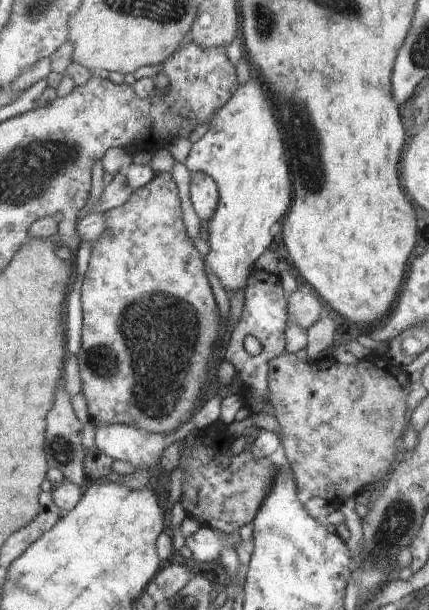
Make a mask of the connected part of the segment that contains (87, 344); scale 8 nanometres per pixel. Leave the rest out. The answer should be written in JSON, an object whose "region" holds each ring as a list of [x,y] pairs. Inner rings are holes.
{"region":[[[158,173],[149,183],[132,191],[123,205],[114,207],[103,215],[105,218],[104,230],[93,243],[88,269],[81,287],[82,342],[80,343],[80,350],[76,354],[80,380],[83,384],[81,392],[87,400],[87,409],[92,424],[94,427],[101,427],[102,425],[124,423],[141,428],[147,433],[161,435],[172,432],[172,430],[176,431],[180,426],[186,428],[188,426],[186,422],[190,422],[190,416],[194,411],[194,402],[200,394],[200,384],[204,384],[204,380],[206,380],[210,352],[213,351],[212,347],[218,340],[220,326],[218,326],[216,301],[206,271],[204,271],[203,253],[194,247],[193,241],[186,232],[186,227],[184,227],[176,183],[174,183],[171,175]],[[168,382],[170,382],[170,414],[168,414]]]}

